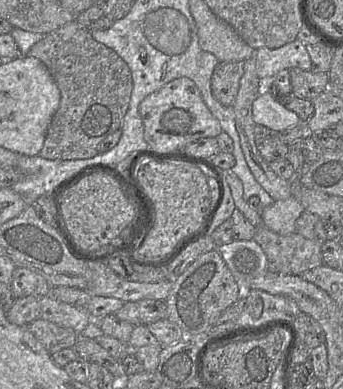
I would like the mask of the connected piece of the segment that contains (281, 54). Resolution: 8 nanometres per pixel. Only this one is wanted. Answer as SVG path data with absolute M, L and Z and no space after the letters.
M298 39L279 48L255 50L256 73L259 79L270 79L284 69L312 70L312 62L306 46Z

